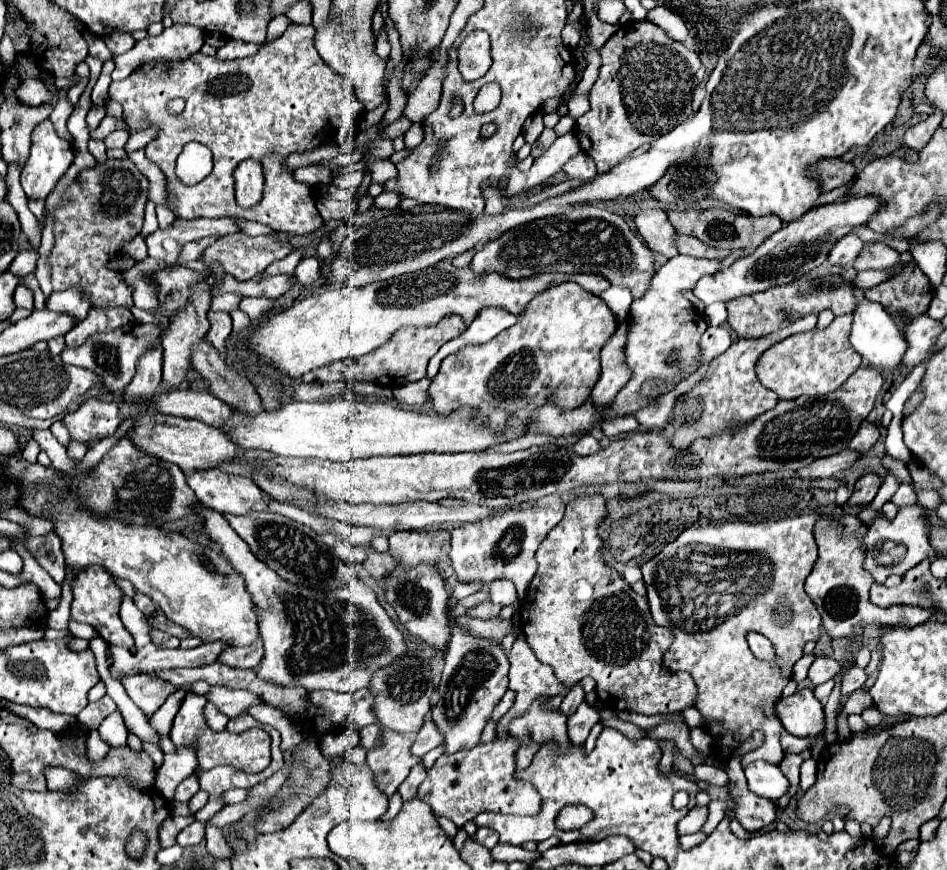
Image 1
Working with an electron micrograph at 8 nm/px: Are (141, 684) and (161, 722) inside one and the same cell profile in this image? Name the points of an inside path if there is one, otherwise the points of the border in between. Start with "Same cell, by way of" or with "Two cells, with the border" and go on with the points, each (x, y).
Two cells, with the border (149, 718), (160, 709), (173, 692), (177, 691), (177, 688)

